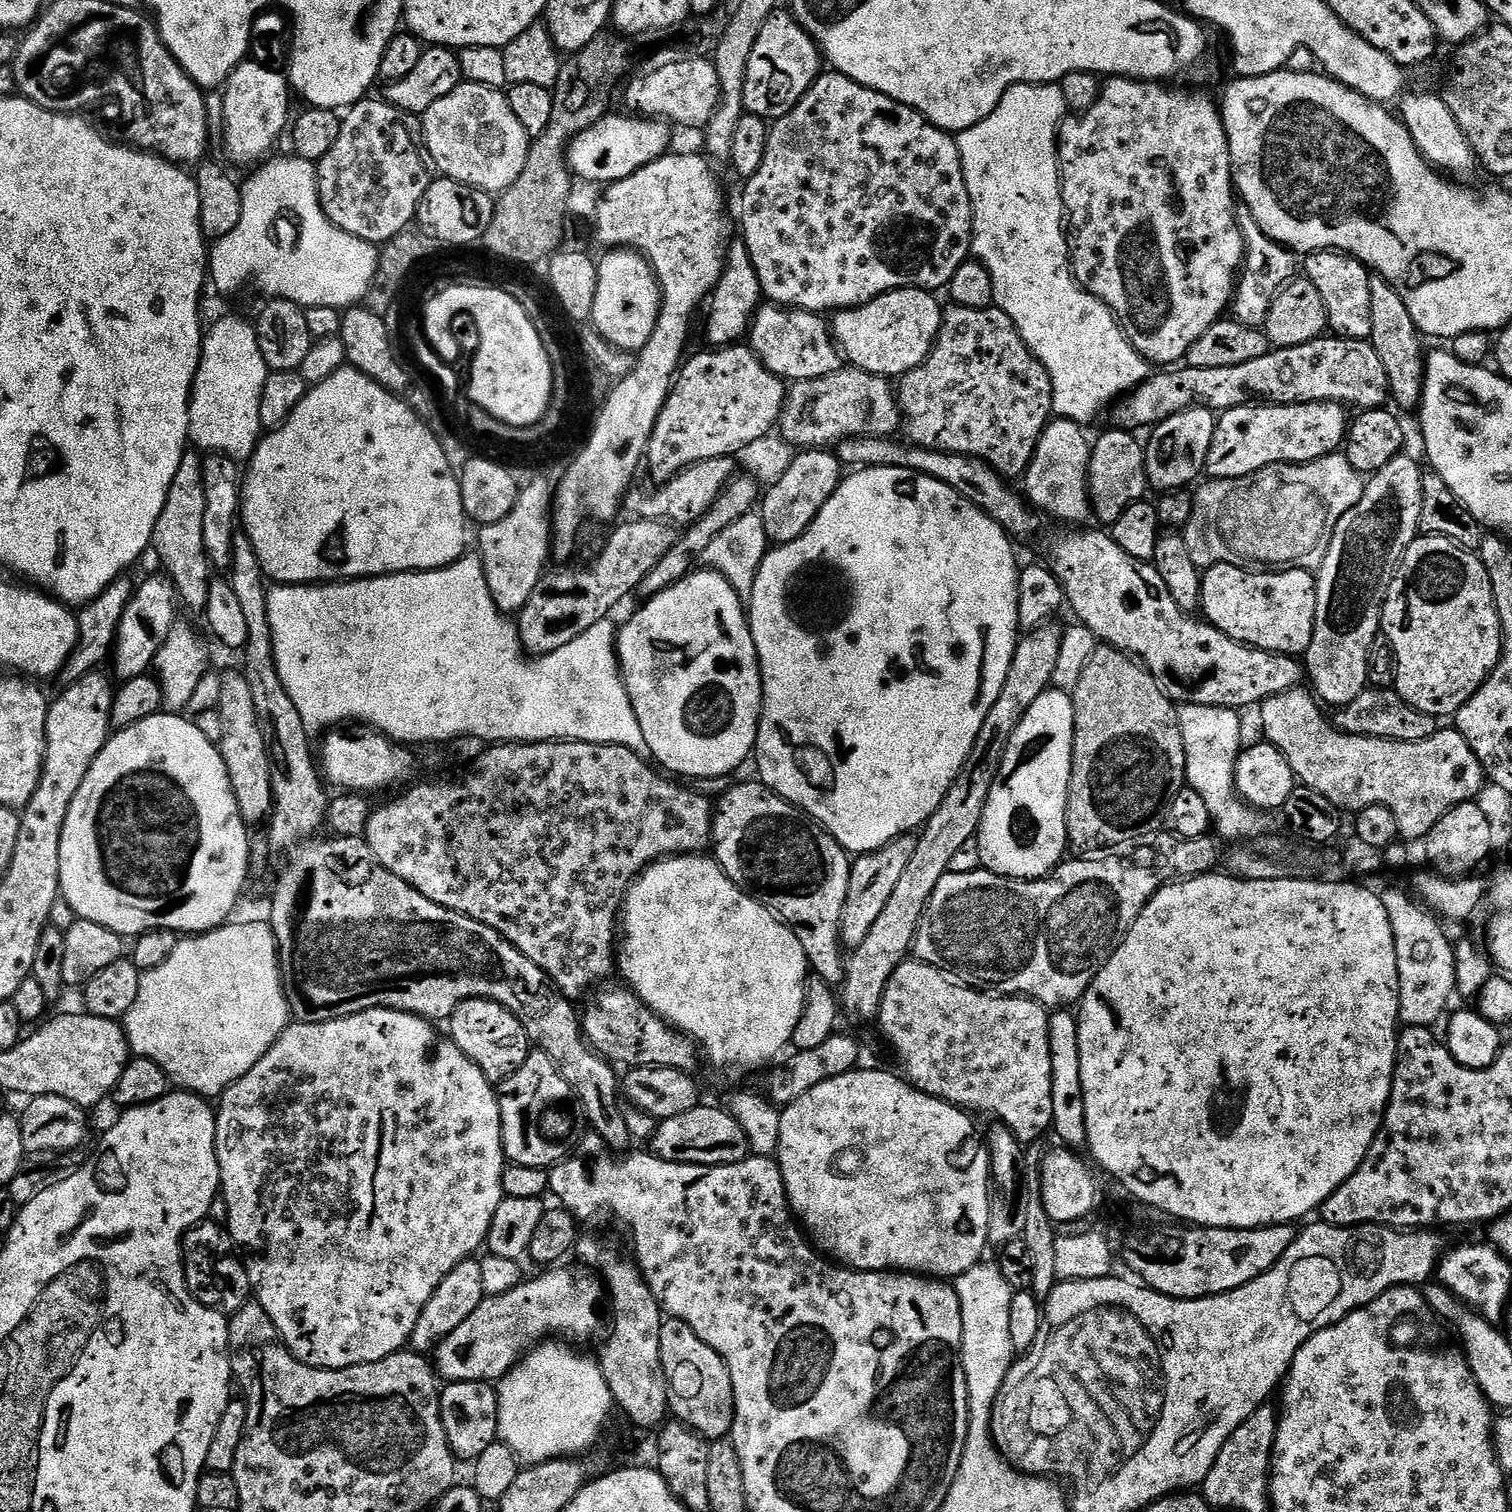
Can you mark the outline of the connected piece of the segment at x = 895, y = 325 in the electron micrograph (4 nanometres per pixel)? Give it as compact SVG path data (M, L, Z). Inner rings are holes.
M908 288L908 296L884 300L884 304L876 302L876 308L868 304L868 312L860 311L860 316L844 316L844 320L840 320L840 328L844 328L844 340L848 340L847 359L852 359L851 363L865 372L889 378L899 378L913 372L933 355L928 348L928 340L932 340L932 332L942 332L944 326L945 309L942 304L932 304L932 300L928 300L931 294L930 291L927 296L912 296L912 288Z

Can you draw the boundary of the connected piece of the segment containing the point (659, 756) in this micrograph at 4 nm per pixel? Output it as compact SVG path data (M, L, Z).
M707 570L708 572L696 572L693 571L691 574L684 576L683 579L680 579L671 587L664 589L664 591L657 593L656 596L652 597L644 604L645 608L641 610L640 613L637 614L636 617L633 618L632 621L629 622L628 625L621 627L618 632L618 651L620 653L620 661L621 664L627 667L627 675L628 681L631 681L632 689L635 691L635 697L638 698L638 703L640 705L639 712L643 716L643 723L644 723L644 732L647 733L646 742L648 743L647 751L649 753L652 752L651 759L655 761L657 765L661 769L667 770L669 773L675 774L677 777L680 776L697 776L700 780L712 780L715 776L728 776L731 774L735 768L740 768L744 764L744 759L747 758L751 752L754 752L754 749L757 747L758 744L758 737L761 735L762 732L762 713L765 711L766 708L766 693L764 691L764 673L762 671L762 667L760 664L760 654L756 649L756 636L754 635L754 628L748 625L748 620L750 621L749 613L746 611L746 604L744 608L744 604L742 601L741 593L737 592L736 587L733 586L731 582L724 576L720 575L719 572L715 570Z

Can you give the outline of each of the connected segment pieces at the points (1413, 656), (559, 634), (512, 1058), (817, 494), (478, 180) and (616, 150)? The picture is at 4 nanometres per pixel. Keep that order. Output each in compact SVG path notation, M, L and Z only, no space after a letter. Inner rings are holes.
M1461 546L1436 548L1436 552L1425 555L1407 586L1408 613L1404 616L1404 625L1392 632L1392 648L1396 651L1395 695L1437 718L1455 717L1489 683L1491 676L1488 675L1502 664L1504 628L1500 624L1500 609L1496 607L1490 574L1483 560L1472 560L1475 554L1464 556L1464 546Z
M659 519L637 521L618 527L598 558L577 574L572 588L560 590L540 604L538 602L531 618L523 624L521 622L518 628L520 641L529 655L539 658L556 653L592 626L609 619L624 600L637 593L646 574L651 573L677 546L680 532L675 525Z
M463 1000L452 1013L450 1023L451 1039L492 1078L504 1078L515 1072L527 1062L528 1055L534 1048L525 1021L496 1001Z
M808 450L795 457L782 480L769 487L762 500L764 528L767 529L768 539L773 545L779 546L797 540L811 528L824 508L824 503L840 487L840 471L842 465L838 456L828 450Z
M463 82L449 97L434 103L422 116L424 136L428 139L427 155L432 155L431 163L441 168L443 175L450 180L469 184L489 194L503 194L518 182L529 164L529 152L533 141L527 129L511 109L509 97L501 89L487 88L485 85Z
M635 117L600 124L574 136L567 147L568 165L573 175L607 186L639 173L666 156L671 151L673 127L656 118Z

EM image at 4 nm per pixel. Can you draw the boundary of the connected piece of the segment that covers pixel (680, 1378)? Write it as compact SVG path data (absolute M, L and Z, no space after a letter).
M671 1318L663 1321L660 1330L660 1349L664 1372L668 1375L670 1392L680 1399L687 1423L709 1442L720 1442L737 1423L736 1394L732 1375L724 1357L696 1333L689 1324Z

